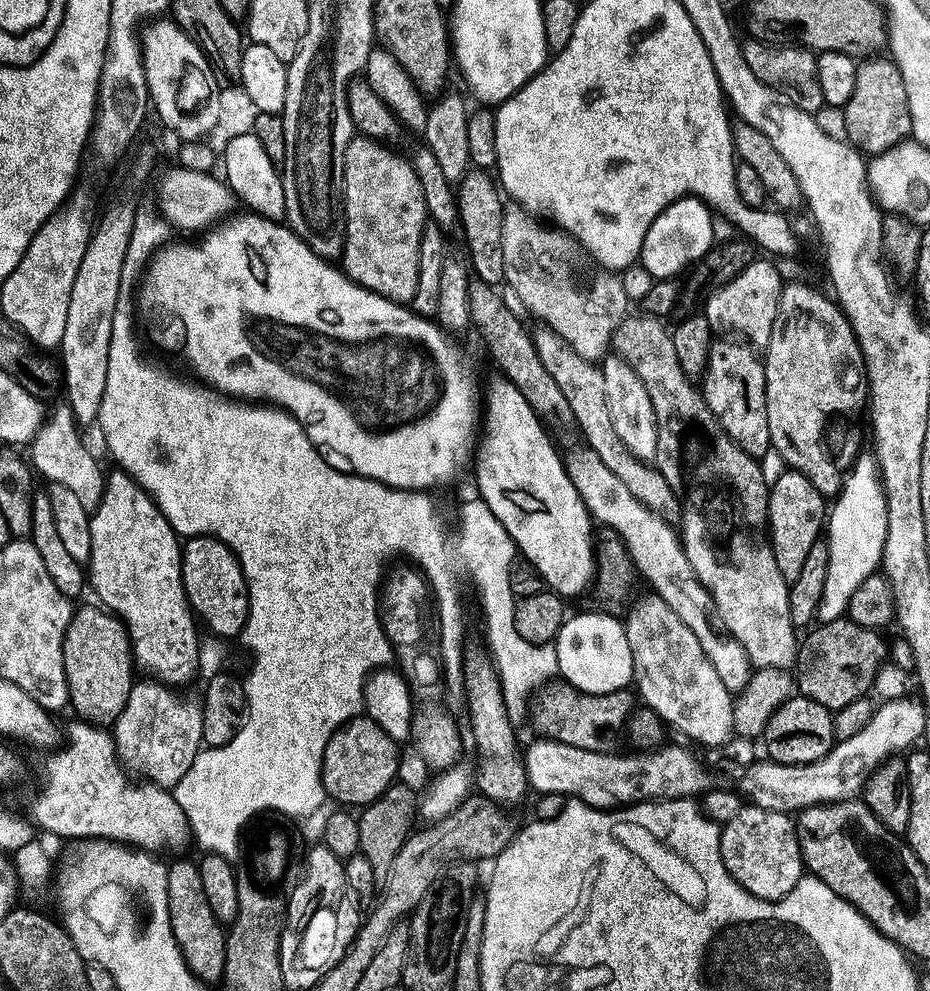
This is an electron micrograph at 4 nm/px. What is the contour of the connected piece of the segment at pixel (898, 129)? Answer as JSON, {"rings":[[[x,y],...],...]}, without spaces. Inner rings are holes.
{"rings":[[[872,58],[869,64],[859,65],[857,85],[842,112],[847,139],[853,147],[872,158],[896,148],[912,136],[910,103],[903,78],[891,59],[880,59],[884,58]]]}

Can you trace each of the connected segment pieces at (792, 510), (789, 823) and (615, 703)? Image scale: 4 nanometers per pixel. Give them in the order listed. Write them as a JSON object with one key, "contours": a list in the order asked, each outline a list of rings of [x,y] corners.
{"contours":[[[[784,470],[784,473],[770,484],[769,516],[767,527],[772,527],[770,547],[782,578],[789,582],[796,580],[806,567],[810,550],[821,540],[826,530],[826,498],[819,487],[813,484],[808,476],[795,470]]],[[[744,806],[736,818],[723,825],[720,833],[722,860],[734,882],[754,898],[785,900],[806,875],[800,838],[797,821],[791,815]]],[[[552,682],[535,697],[530,708],[530,720],[536,723],[541,737],[557,740],[559,744],[574,746],[587,752],[615,753],[622,740],[628,720],[638,707],[638,700],[631,691],[610,694],[590,694],[565,682]]]]}

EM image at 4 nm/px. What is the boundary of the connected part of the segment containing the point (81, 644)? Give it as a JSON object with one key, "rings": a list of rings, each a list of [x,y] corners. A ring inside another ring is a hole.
{"rings":[[[103,607],[75,609],[70,630],[64,643],[64,661],[66,662],[66,678],[70,686],[70,708],[76,711],[81,721],[97,726],[112,726],[126,710],[126,702],[130,702],[132,685],[137,683],[138,669],[132,656],[132,643],[123,620],[113,616]]]}

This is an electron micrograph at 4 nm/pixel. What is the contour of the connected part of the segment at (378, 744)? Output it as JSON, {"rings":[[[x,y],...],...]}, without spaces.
{"rings":[[[367,716],[345,724],[332,736],[324,751],[321,776],[325,793],[347,807],[362,808],[372,804],[399,779],[400,746]]]}

